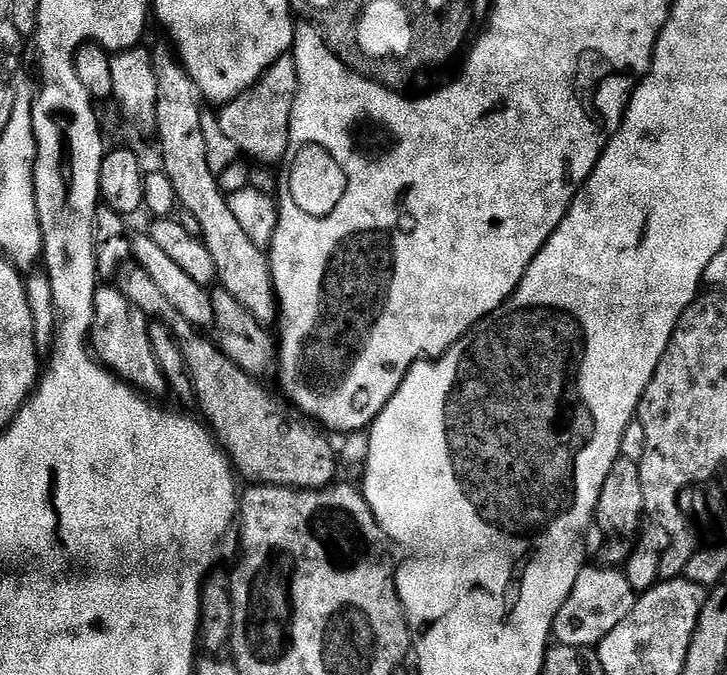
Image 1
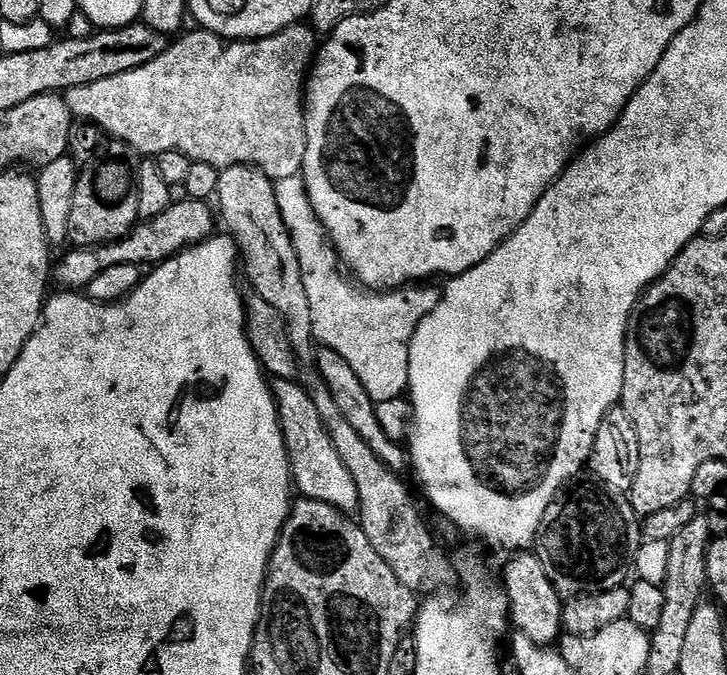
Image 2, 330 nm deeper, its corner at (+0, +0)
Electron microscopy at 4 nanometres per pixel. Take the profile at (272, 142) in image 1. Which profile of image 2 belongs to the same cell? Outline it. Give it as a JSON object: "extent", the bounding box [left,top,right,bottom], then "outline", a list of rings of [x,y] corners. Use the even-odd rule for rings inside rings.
{"extent":[66,22,318,182],"outline":[[[304,22],[292,24],[278,34],[258,37],[256,40],[228,40],[222,36],[215,36],[213,32],[195,30],[196,32],[190,33],[189,36],[181,35],[175,42],[169,43],[168,49],[158,58],[154,58],[154,62],[146,62],[146,66],[126,70],[126,74],[114,74],[114,78],[102,78],[102,82],[71,88],[66,94],[66,99],[77,121],[97,124],[109,137],[124,141],[144,158],[156,158],[164,151],[180,151],[192,162],[209,163],[216,169],[229,168],[235,164],[252,164],[256,168],[261,168],[273,182],[299,176],[303,173],[306,158],[306,126],[304,125],[306,81],[318,51],[318,39],[316,40],[315,34],[306,25],[307,23]]]}

